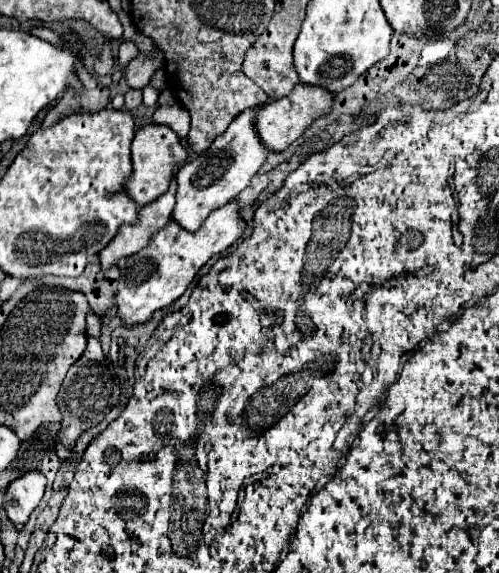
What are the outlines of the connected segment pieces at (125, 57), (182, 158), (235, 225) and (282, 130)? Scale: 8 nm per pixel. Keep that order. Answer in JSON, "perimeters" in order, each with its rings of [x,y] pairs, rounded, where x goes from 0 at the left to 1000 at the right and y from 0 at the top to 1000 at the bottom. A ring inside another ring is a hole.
{"perimeters":[[[[263,70],[244,72],[236,89],[236,110],[246,120],[255,117],[261,105],[271,101],[279,92],[275,80]]],[[[329,216],[285,220],[265,244],[269,307],[261,311],[261,321],[253,321],[253,335],[261,335],[261,342],[269,342],[269,349],[281,360],[317,349],[337,332],[341,314],[373,286],[373,279],[377,279],[377,262],[365,255],[365,241],[341,220]]],[[[477,346],[461,349],[441,366],[429,366],[393,405],[373,405],[353,384],[341,384],[341,391],[333,391],[333,401],[309,412],[301,429],[285,433],[281,440],[257,450],[232,510],[236,551],[257,569],[285,565],[301,558],[309,541],[345,531],[353,520],[369,513],[373,499],[389,489],[397,471],[421,450],[453,440],[489,408],[489,391],[493,387],[485,380]]],[[[593,147],[589,161],[581,161],[581,168],[549,175],[521,192],[517,234],[525,237],[525,248],[541,262],[553,262],[553,265],[573,262],[585,248],[593,248],[613,230],[613,223],[629,209],[637,209],[641,202],[653,202],[665,192],[669,175],[673,175],[673,164],[661,164],[661,157],[653,157],[653,154],[637,154],[637,150],[621,150],[621,147]]]]}

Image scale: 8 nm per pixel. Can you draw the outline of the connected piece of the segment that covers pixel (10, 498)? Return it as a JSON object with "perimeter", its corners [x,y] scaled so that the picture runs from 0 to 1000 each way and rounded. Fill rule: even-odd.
{"perimeter":[[[80,820],[52,824],[48,831],[20,841],[16,855],[8,859],[8,890],[12,901],[32,914],[44,918],[56,911],[56,901],[72,890],[92,855],[92,831]]]}

